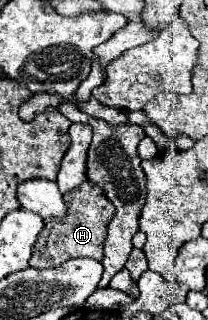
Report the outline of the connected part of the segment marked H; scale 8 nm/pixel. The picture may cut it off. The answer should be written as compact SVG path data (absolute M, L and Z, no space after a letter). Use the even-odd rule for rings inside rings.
M83 182L81 186L73 188L71 192L63 194L65 204L69 206L69 214L65 222L45 222L45 228L41 230L33 256L29 260L31 268L57 268L63 262L71 258L103 258L103 240L105 240L105 230L109 220L115 214L115 206L101 194L101 188L93 186L91 182Z

